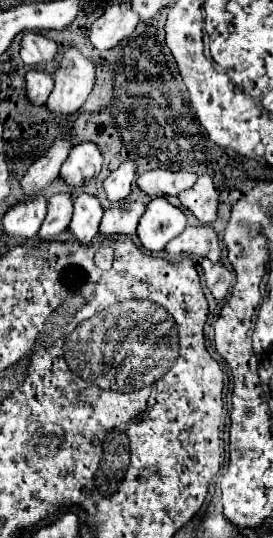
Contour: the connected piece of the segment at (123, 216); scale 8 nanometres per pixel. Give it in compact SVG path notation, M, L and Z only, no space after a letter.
M132 203L132 205L118 205L104 211L102 223L100 223L100 235L134 235L138 219L142 217L146 205L144 203Z

